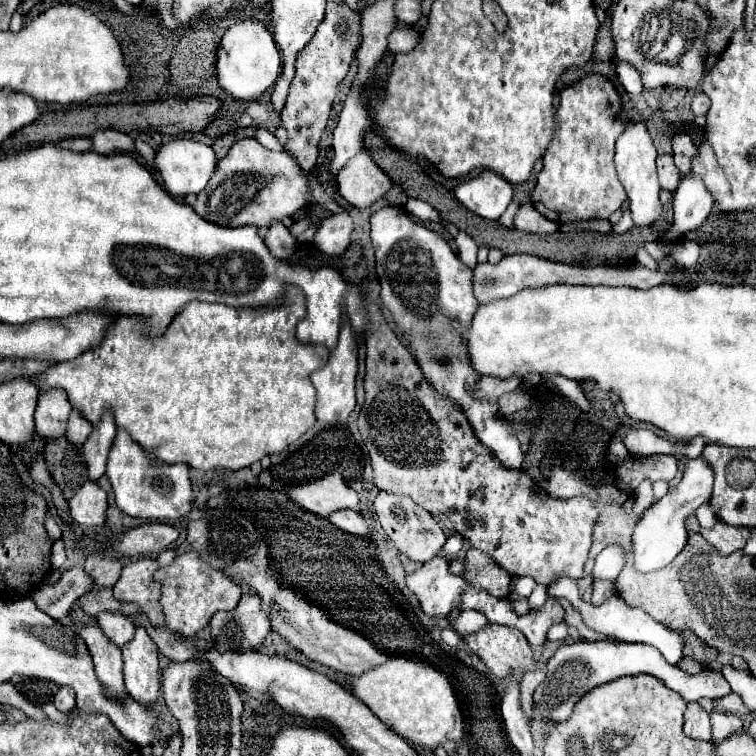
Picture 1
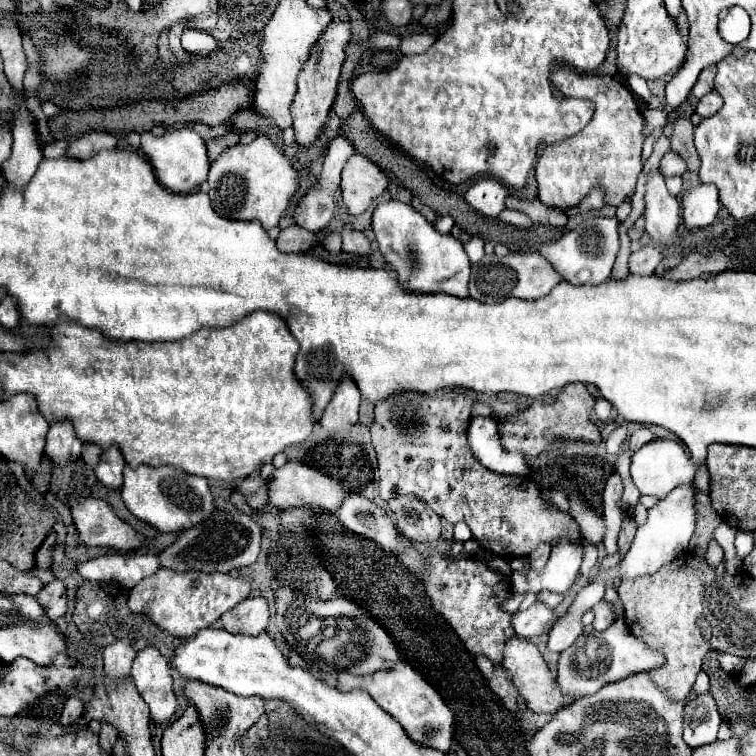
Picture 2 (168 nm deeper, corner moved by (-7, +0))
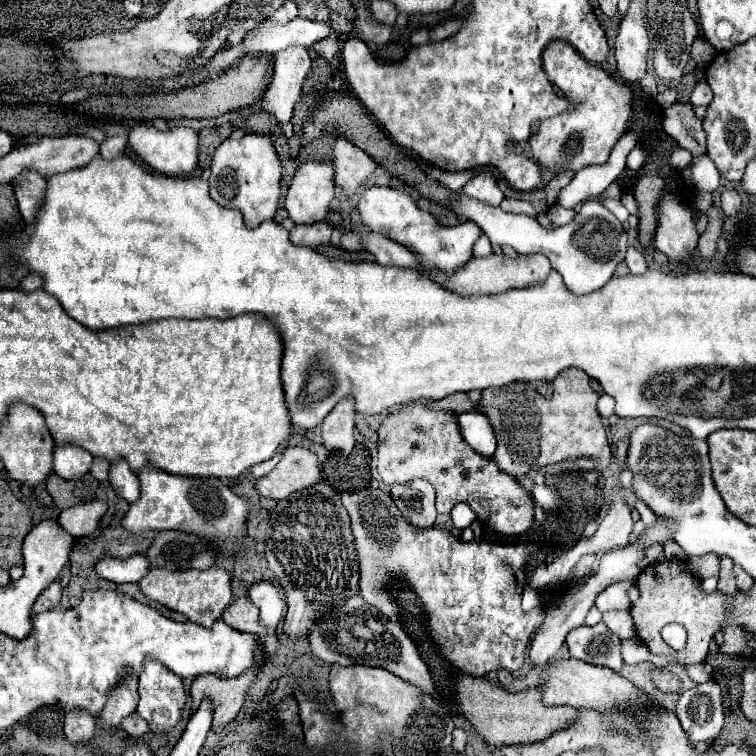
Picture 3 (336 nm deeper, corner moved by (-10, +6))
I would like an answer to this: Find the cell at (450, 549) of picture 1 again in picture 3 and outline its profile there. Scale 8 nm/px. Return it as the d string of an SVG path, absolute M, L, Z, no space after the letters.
M454 505L452 509L452 523L456 529L466 529L472 525L472 521L476 519L476 515L470 511L468 505Z

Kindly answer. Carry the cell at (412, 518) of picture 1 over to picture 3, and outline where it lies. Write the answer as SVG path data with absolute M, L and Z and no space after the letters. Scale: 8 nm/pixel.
M416 479L408 485L394 485L390 489L390 495L408 523L420 529L434 525L436 521L434 487L428 481Z

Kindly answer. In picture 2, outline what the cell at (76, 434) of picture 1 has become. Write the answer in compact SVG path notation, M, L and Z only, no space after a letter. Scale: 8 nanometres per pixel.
M83 445L83 461L89 463L89 467L95 467L99 463L99 457L101 457L103 449L97 447L97 445Z

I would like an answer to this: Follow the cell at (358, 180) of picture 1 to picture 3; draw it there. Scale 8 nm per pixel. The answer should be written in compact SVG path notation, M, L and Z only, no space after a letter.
M346 139L336 141L332 159L336 163L336 185L342 187L346 195L358 193L362 183L378 169L378 163L370 155Z

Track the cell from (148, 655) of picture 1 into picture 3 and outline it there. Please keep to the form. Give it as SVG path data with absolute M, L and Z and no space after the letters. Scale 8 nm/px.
M146 657L144 665L142 665L142 671L140 671L138 693L140 693L140 703L138 703L136 711L140 711L140 717L148 721L150 731L160 733L160 731L168 731L176 725L176 721L180 719L182 709L186 705L186 691L184 691L182 679L176 673L172 673L160 661L156 661L152 657Z

